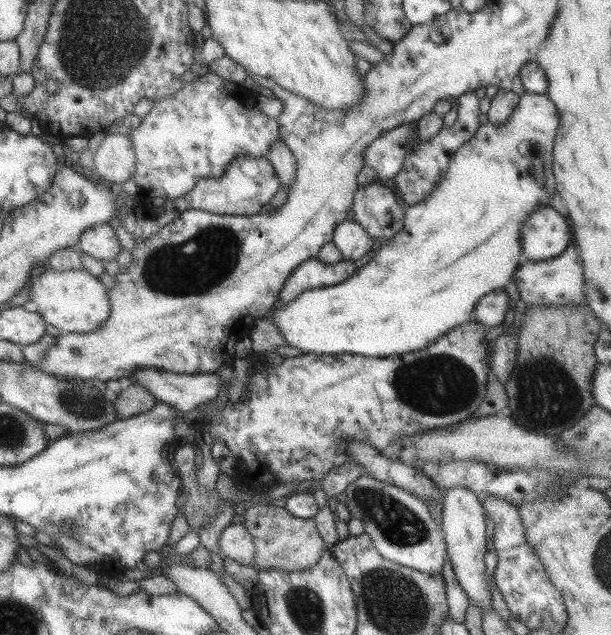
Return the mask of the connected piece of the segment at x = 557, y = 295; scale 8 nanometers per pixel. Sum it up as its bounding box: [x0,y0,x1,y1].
[513,242,587,307]

